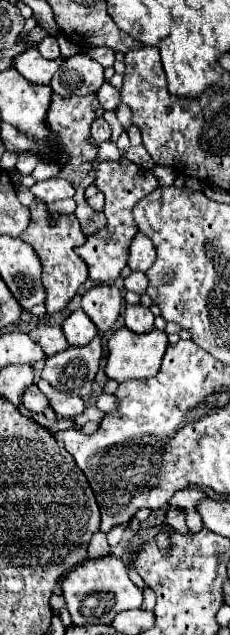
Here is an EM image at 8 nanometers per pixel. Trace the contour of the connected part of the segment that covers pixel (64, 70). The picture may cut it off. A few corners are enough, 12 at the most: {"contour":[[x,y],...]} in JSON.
{"contour":[[83,53],[51,79],[61,97],[85,97],[103,85],[103,67]]}

